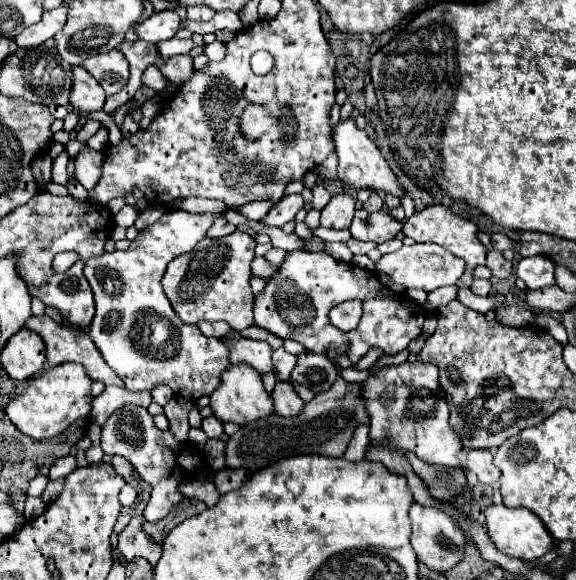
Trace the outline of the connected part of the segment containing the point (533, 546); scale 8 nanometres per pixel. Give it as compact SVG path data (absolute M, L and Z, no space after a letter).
M490 505L486 507L484 515L486 515L486 531L492 543L496 545L496 549L500 549L500 553L508 557L518 557L522 561L534 561L534 559L540 559L554 545L542 521L528 509L508 509L504 505Z

